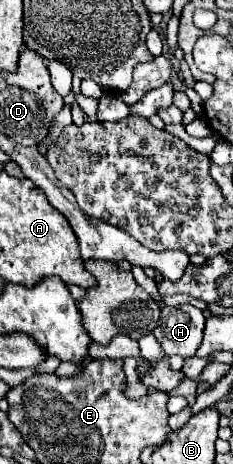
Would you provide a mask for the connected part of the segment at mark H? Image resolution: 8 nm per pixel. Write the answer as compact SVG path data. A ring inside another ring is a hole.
M183 304L177 308L165 306L161 308L161 318L153 336L161 344L167 356L195 356L197 348L203 340L205 316L199 308Z

